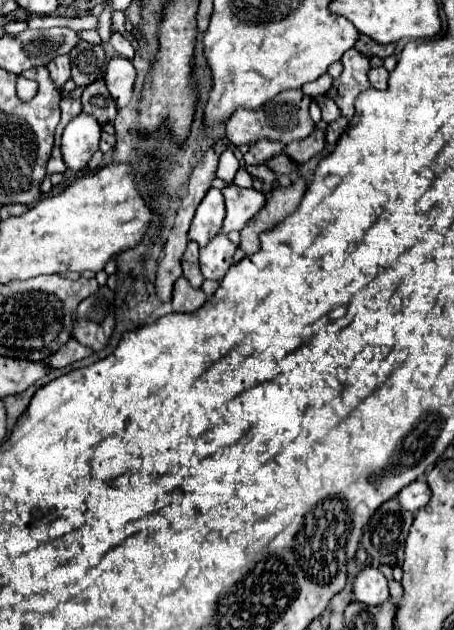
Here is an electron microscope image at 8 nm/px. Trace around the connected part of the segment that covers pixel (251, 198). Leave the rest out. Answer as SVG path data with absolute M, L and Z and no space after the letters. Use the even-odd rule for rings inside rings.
M235 184L223 188L227 216L223 220L223 234L231 230L241 230L265 204L265 194L253 188L239 188Z

